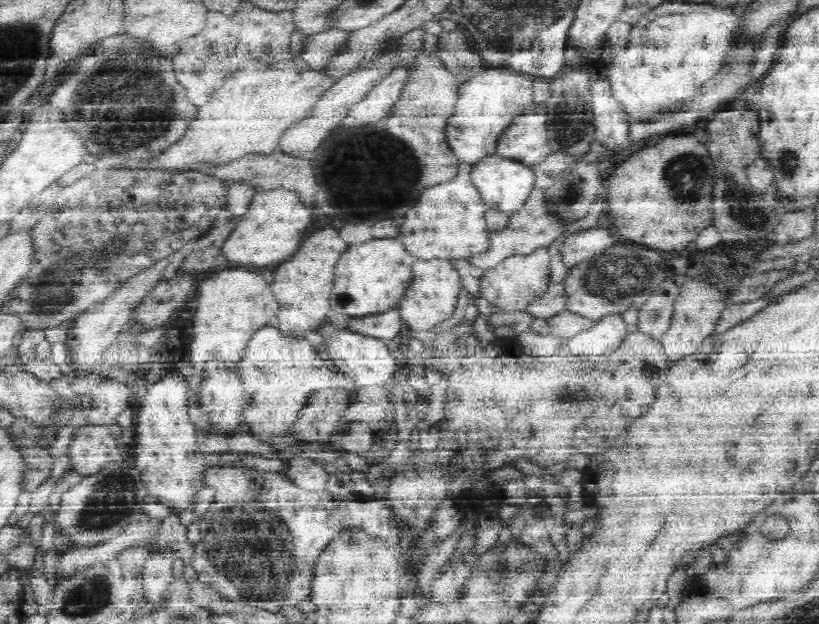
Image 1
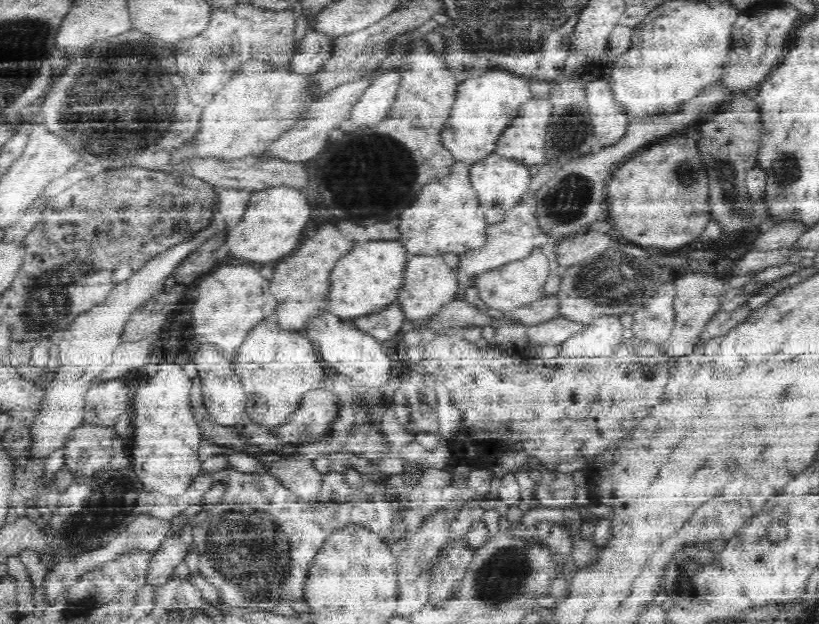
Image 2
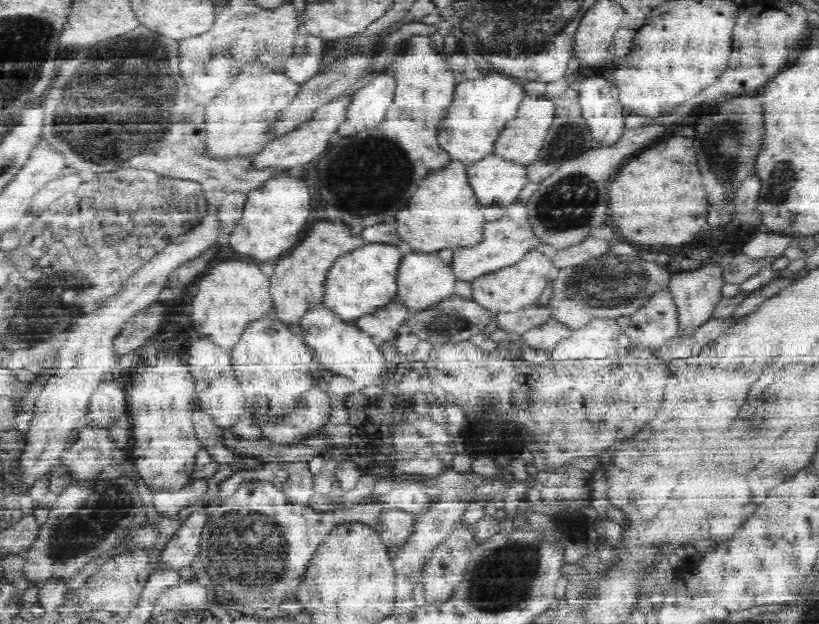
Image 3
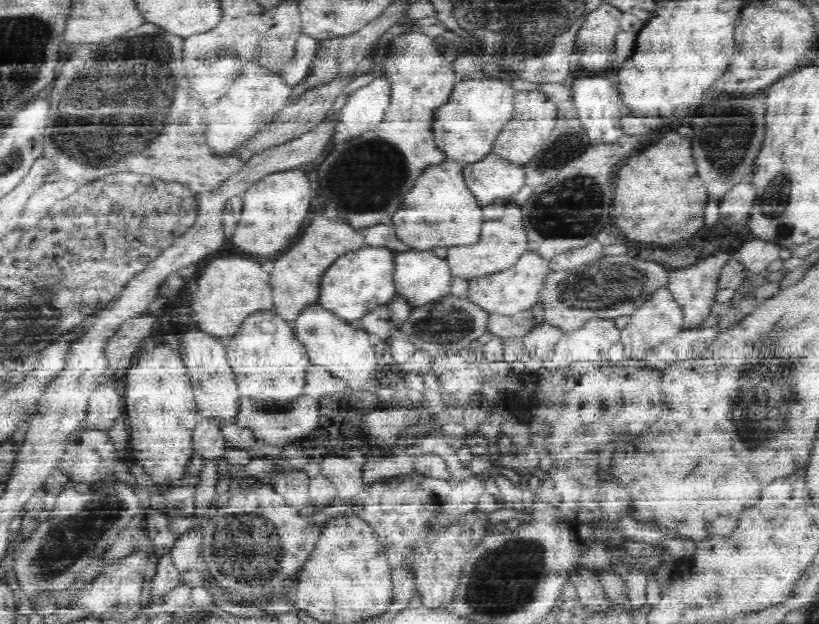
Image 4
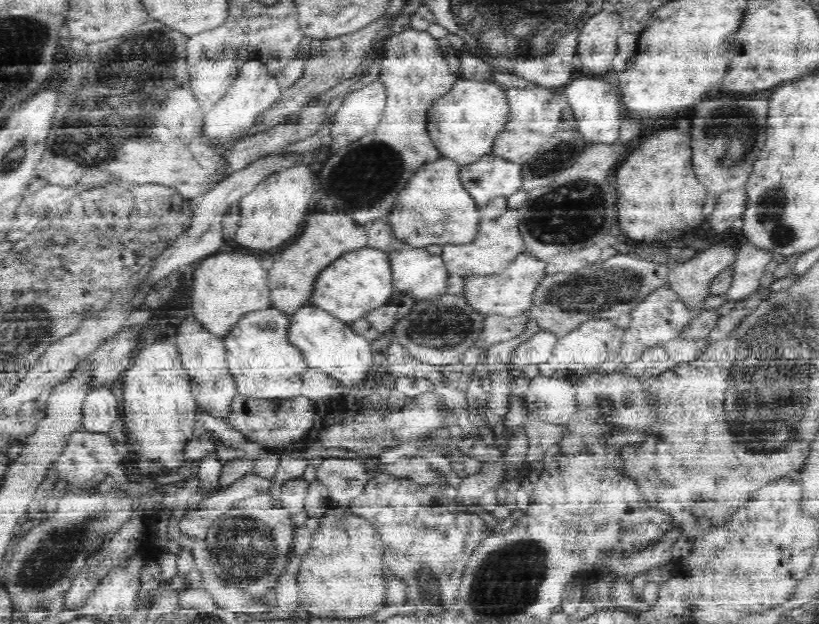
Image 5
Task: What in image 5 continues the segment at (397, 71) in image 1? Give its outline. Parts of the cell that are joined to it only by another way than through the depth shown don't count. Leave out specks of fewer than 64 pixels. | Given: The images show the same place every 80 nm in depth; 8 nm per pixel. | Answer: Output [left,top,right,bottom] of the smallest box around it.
[329,78,386,150]

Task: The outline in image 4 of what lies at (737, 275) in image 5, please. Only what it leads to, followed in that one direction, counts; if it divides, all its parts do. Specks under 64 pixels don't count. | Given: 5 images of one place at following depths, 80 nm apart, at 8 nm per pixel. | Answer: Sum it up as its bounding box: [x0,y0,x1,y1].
[734,237,782,283]

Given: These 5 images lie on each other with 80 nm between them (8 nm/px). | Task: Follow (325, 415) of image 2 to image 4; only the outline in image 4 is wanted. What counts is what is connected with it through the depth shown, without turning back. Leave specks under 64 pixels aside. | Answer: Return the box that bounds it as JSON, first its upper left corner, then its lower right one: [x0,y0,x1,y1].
[237,396,322,446]

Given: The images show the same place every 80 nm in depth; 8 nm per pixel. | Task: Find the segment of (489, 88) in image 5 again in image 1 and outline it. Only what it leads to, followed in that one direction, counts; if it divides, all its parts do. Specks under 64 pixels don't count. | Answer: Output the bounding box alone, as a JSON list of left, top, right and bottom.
[446,70,532,165]

